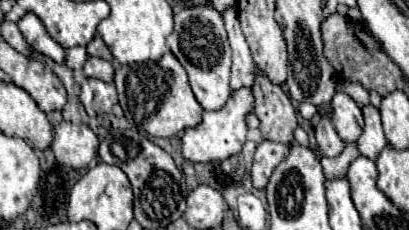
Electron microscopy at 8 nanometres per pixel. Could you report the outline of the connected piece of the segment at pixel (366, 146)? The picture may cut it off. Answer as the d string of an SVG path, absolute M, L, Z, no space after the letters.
M366 104L362 112L364 112L366 124L364 124L364 134L358 140L358 152L370 160L376 160L376 156L380 154L380 148L388 144L382 130L382 122L380 122L380 112L372 104Z

